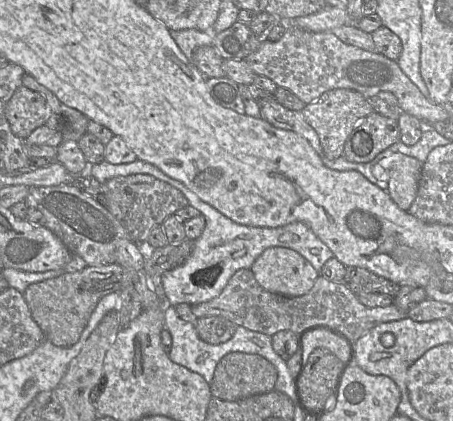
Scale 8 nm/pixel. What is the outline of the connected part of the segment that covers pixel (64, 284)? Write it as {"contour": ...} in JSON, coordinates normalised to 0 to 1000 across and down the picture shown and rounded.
{"contour":[[[256,625],[232,632],[185,632],[143,641],[128,658],[73,672],[51,705],[73,760],[113,815],[130,824],[157,824],[177,803],[201,746],[230,703],[260,694],[294,675],[287,644]]]}

